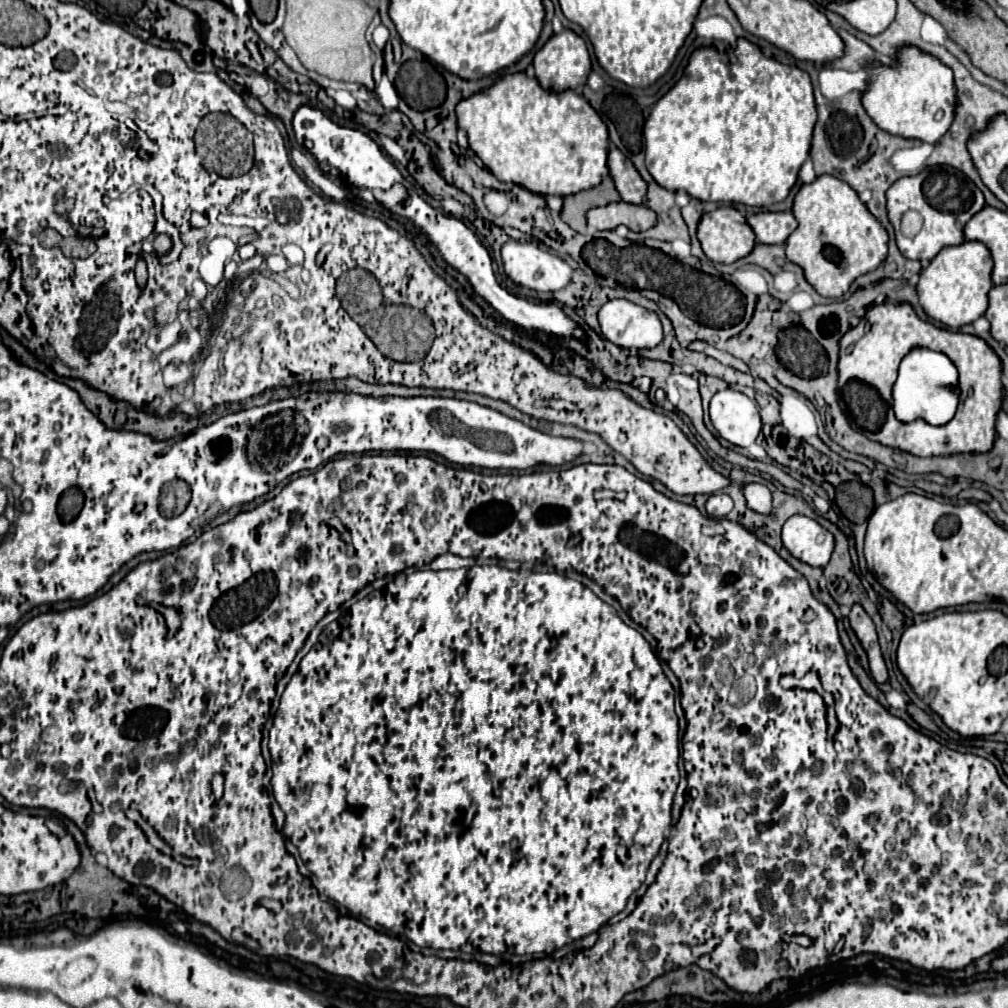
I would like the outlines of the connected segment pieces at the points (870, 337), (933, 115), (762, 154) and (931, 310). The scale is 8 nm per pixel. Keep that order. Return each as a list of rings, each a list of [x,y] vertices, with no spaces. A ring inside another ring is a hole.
[[[874,303],[856,327],[850,327],[840,339],[838,355],[840,399],[854,425],[872,441],[902,449],[918,457],[982,453],[994,443],[996,413],[1000,409],[1000,359],[984,339],[968,333],[940,329],[922,321],[910,303]],[[916,347],[944,353],[958,369],[958,411],[952,421],[940,427],[922,421],[902,423],[892,413],[892,387],[900,361]]]
[[[902,45],[894,57],[894,65],[870,65],[866,69],[870,73],[866,91],[862,93],[862,105],[870,119],[884,131],[908,139],[920,139],[926,143],[936,145],[938,139],[948,131],[952,123],[952,111],[956,103],[956,91],[954,91],[954,81],[952,81],[952,69],[942,65],[936,57],[930,53],[920,51],[916,45]]]
[[[742,37],[732,53],[700,47],[690,55],[680,81],[652,107],[646,119],[646,167],[654,181],[670,191],[682,189],[700,201],[766,207],[786,199],[794,187],[798,169],[810,151],[814,123],[816,103],[806,71],[764,57],[758,45]]]
[[[964,241],[960,245],[944,247],[920,273],[920,281],[916,285],[920,305],[926,315],[948,327],[962,327],[966,323],[972,323],[984,315],[988,307],[988,291],[992,287],[990,273],[992,257],[984,243]]]

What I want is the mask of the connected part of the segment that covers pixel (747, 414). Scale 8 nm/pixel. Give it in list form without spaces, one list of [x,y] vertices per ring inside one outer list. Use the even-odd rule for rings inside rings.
[[[734,389],[718,391],[712,397],[710,419],[720,437],[738,447],[750,447],[762,429],[756,403]]]

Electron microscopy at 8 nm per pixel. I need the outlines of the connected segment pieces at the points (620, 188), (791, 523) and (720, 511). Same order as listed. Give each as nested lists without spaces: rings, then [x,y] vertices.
[[[610,147],[608,151],[608,171],[616,185],[616,191],[626,203],[642,203],[646,193],[646,183],[634,169],[632,161],[622,155],[620,149]]]
[[[792,515],[782,527],[784,547],[812,567],[826,567],[834,551],[834,535],[804,515]]]
[[[724,493],[710,495],[710,499],[708,499],[708,503],[706,503],[708,515],[710,515],[710,517],[716,517],[716,519],[728,515],[728,513],[732,511],[732,507],[734,507],[732,497],[728,497],[728,495],[724,495]]]

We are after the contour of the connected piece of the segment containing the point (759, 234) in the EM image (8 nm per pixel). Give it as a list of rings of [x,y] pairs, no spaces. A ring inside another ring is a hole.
[[[778,211],[778,213],[756,213],[748,217],[748,225],[752,227],[756,239],[768,245],[782,245],[788,235],[798,227],[792,211]]]

